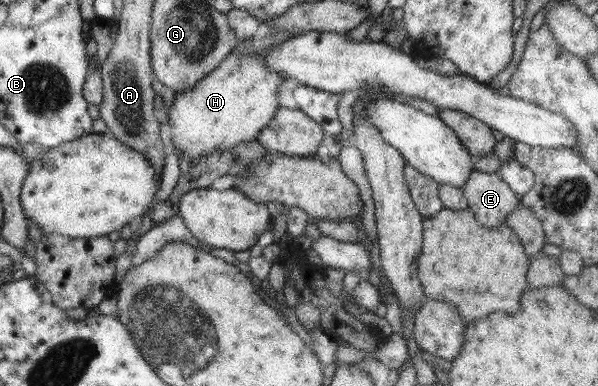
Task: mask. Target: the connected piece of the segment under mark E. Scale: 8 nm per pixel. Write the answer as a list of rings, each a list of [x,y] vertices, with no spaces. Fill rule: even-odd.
[[[474,170],[462,189],[468,202],[467,209],[485,228],[504,224],[505,218],[521,203],[521,197],[501,180],[498,173]]]

